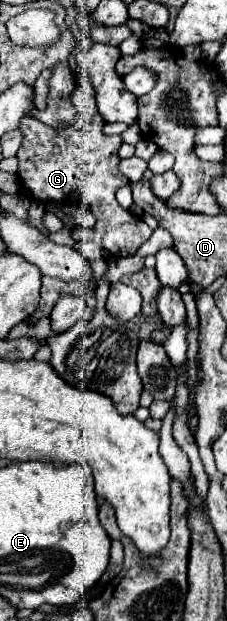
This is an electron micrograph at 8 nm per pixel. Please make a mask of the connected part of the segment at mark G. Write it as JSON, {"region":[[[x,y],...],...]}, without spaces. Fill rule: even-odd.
{"region":[[[89,82],[75,88],[75,106],[77,118],[73,126],[61,132],[53,132],[33,116],[25,116],[21,120],[19,130],[23,134],[23,144],[17,152],[19,186],[25,194],[39,202],[87,204],[97,218],[93,240],[117,258],[133,256],[153,230],[142,219],[135,218],[129,210],[121,208],[115,200],[117,190],[129,184],[129,180],[119,170],[121,158],[117,152],[123,140],[121,136],[107,136],[103,132],[105,120],[95,106],[95,94]]]}

